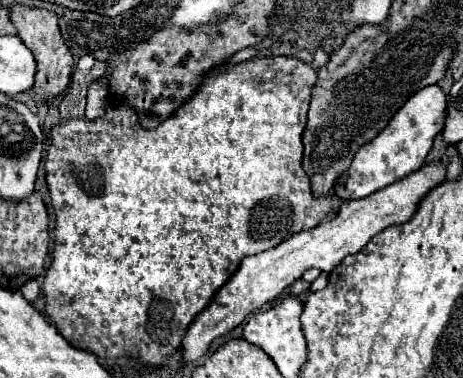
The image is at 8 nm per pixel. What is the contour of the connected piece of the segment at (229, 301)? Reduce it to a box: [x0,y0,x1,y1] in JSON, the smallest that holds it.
[181,160,447,362]

